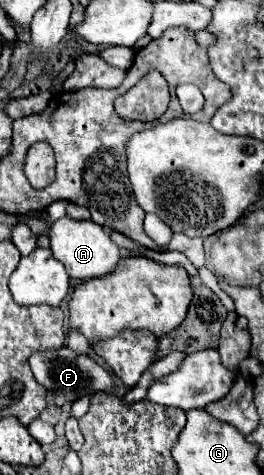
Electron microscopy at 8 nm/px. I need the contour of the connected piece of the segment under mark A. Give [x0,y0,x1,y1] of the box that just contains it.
[47,218,123,280]

